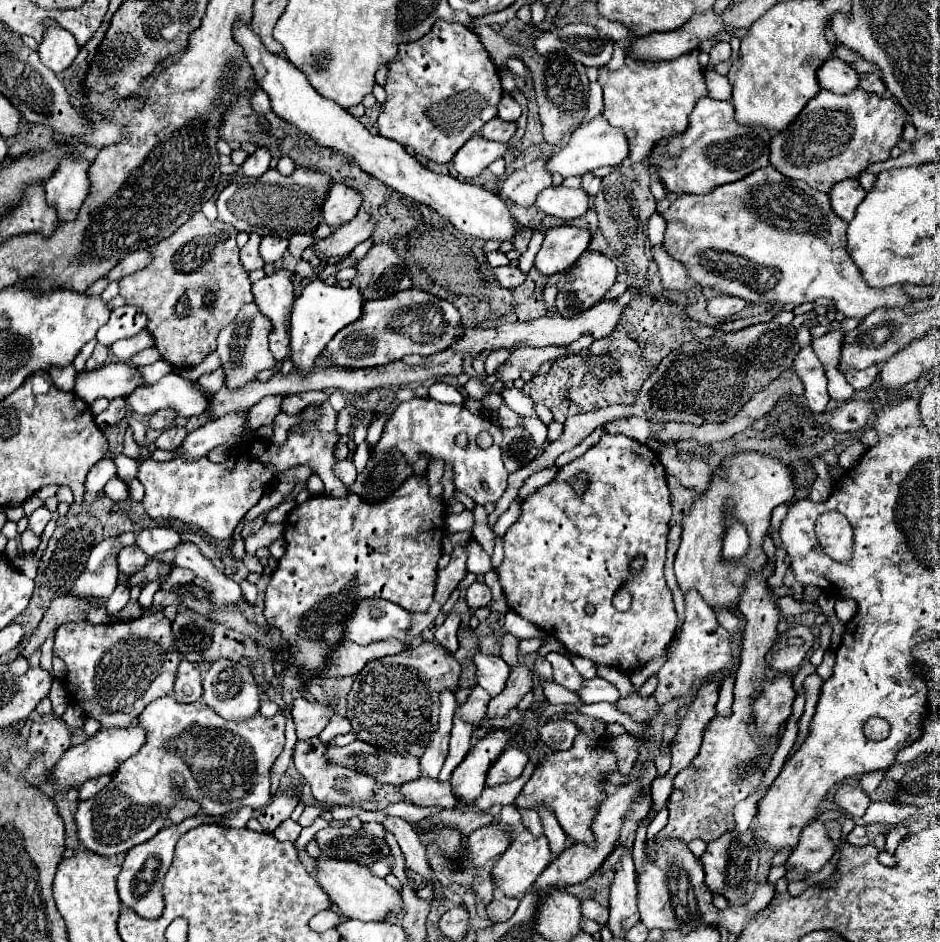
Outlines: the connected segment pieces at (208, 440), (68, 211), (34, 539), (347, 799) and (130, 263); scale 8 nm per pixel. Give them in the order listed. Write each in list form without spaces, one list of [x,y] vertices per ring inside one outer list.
[[[231,413],[209,421],[185,437],[181,447],[177,447],[177,457],[187,461],[201,459],[217,445],[231,445],[235,441],[235,435],[241,435],[241,431],[245,431],[245,413]]]
[[[83,157],[63,159],[55,175],[45,183],[47,205],[57,211],[59,225],[75,219],[89,191],[87,169],[89,169],[89,161]]]
[[[23,531],[21,533],[21,547],[23,547],[23,553],[31,553],[35,551],[39,545],[39,537],[33,533],[33,531]]]
[[[317,737],[297,741],[297,745],[293,749],[295,769],[305,777],[305,781],[309,781],[311,793],[313,793],[317,803],[321,803],[321,805],[363,805],[369,799],[373,799],[375,785],[377,785],[375,779],[371,779],[367,775],[361,775],[359,771],[353,771],[353,769],[331,765],[325,759],[324,754],[325,745]]]
[[[147,249],[135,251],[135,253],[131,253],[131,255],[127,255],[121,263],[117,263],[105,277],[107,277],[109,281],[121,281],[123,277],[127,277],[127,275],[143,269],[145,265],[149,265],[149,261],[151,261],[151,255],[149,255]]]

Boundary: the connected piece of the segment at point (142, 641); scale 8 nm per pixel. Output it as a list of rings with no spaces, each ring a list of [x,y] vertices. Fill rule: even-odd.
[[[163,613],[145,615],[133,621],[113,621],[107,625],[93,625],[85,621],[65,623],[55,633],[53,653],[67,665],[65,687],[71,695],[71,701],[79,705],[87,717],[99,721],[103,729],[133,725],[139,711],[143,711],[147,703],[165,697],[173,689],[179,665],[179,653],[175,651],[171,637],[171,621]]]

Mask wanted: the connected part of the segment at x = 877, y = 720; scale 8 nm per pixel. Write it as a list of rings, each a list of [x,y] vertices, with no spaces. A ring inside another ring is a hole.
[[[871,717],[865,723],[865,737],[871,741],[881,741],[883,737],[889,735],[889,723],[881,717]]]

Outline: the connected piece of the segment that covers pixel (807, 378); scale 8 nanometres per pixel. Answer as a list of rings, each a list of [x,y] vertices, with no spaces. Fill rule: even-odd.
[[[801,347],[801,351],[795,355],[793,371],[799,375],[799,379],[805,385],[805,399],[807,407],[813,415],[819,415],[825,411],[829,403],[827,395],[827,377],[823,373],[823,365],[817,359],[815,351],[811,347]]]

